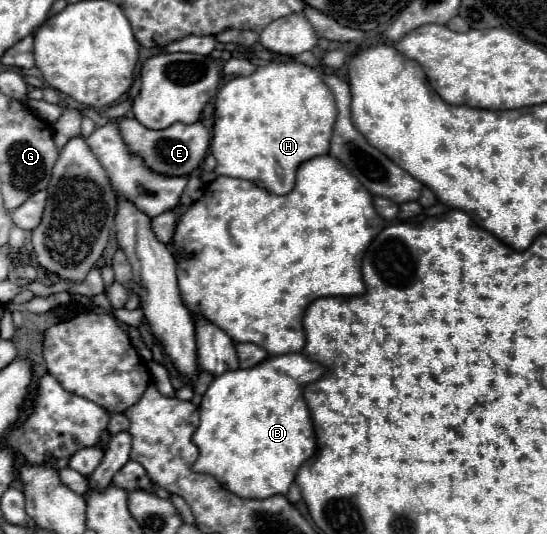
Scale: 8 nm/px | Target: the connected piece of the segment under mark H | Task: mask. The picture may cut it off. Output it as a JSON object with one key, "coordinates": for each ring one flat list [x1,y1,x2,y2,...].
{"coordinates":[[297,60,267,62,251,76,237,76,219,90,215,100,211,154,217,166,211,174,203,174,203,182,215,176,235,176,285,196,295,188,295,174,303,162,329,154,335,118,335,98,311,66]]}

